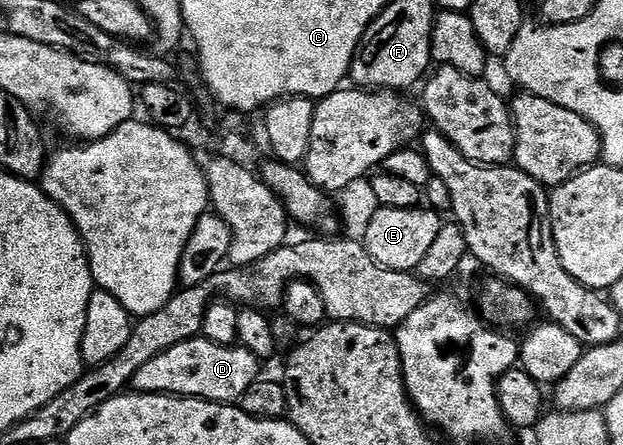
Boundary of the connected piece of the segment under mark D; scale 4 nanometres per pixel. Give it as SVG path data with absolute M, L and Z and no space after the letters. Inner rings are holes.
M199 335L156 355L156 359L148 359L148 363L136 371L132 389L135 393L169 393L176 397L199 397L201 401L214 401L218 405L233 405L241 402L244 391L259 380L258 365L260 358L241 345L212 343Z

